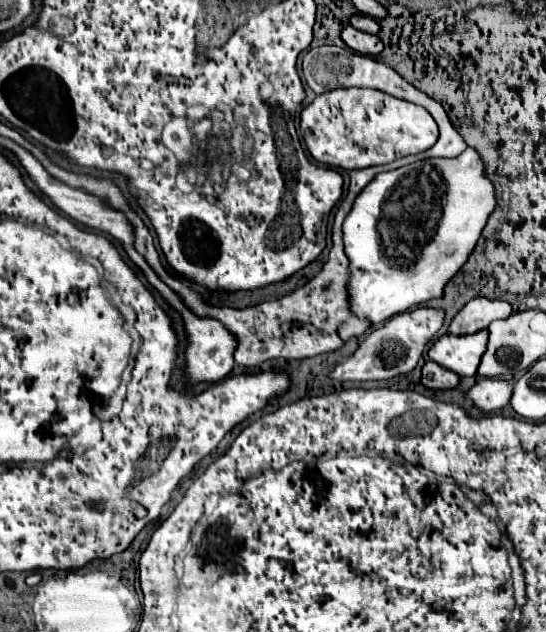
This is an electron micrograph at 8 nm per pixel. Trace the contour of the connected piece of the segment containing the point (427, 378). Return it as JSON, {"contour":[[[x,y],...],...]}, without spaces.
{"contour":[[[427,362],[423,366],[423,376],[421,376],[421,382],[427,386],[427,388],[433,388],[433,390],[449,390],[449,388],[455,388],[459,384],[459,376],[435,362]]]}

